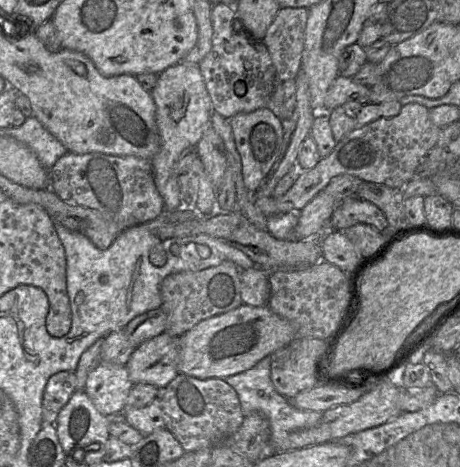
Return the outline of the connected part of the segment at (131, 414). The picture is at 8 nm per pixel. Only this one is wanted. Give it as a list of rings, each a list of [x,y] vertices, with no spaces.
[[[156,398],[146,407],[126,408],[121,417],[129,425],[137,429],[144,436],[148,436],[156,430],[166,428],[164,412],[159,398]]]

